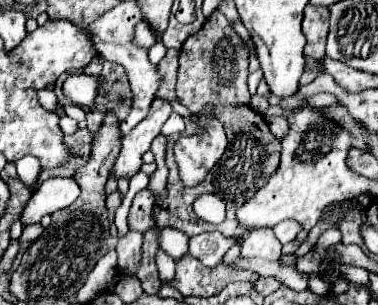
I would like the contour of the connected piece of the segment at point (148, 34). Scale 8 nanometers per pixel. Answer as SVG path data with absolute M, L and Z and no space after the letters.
M139 20L137 26L135 26L135 32L133 32L133 44L139 46L139 48L145 48L149 50L153 44L157 44L161 38L159 34L151 28L151 24L147 24L145 20Z

